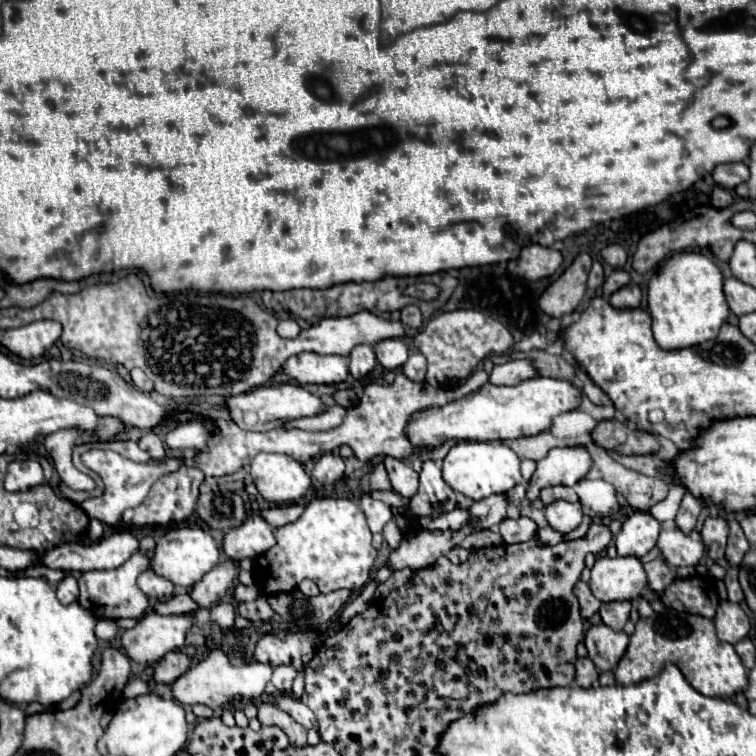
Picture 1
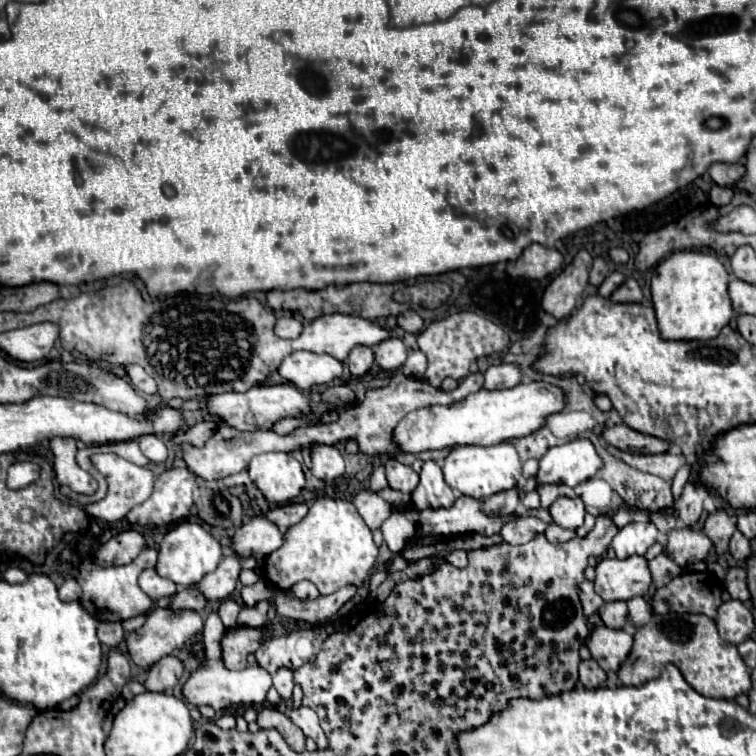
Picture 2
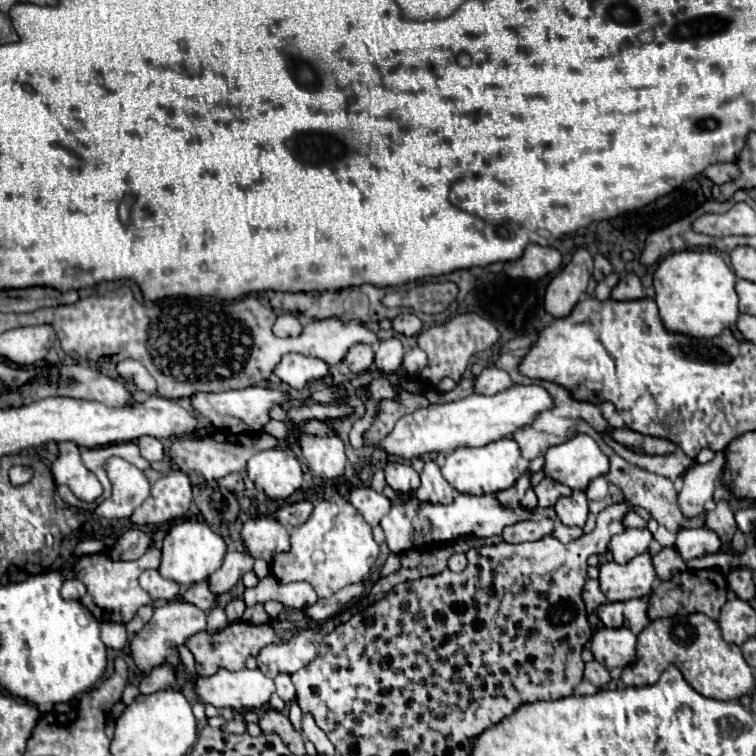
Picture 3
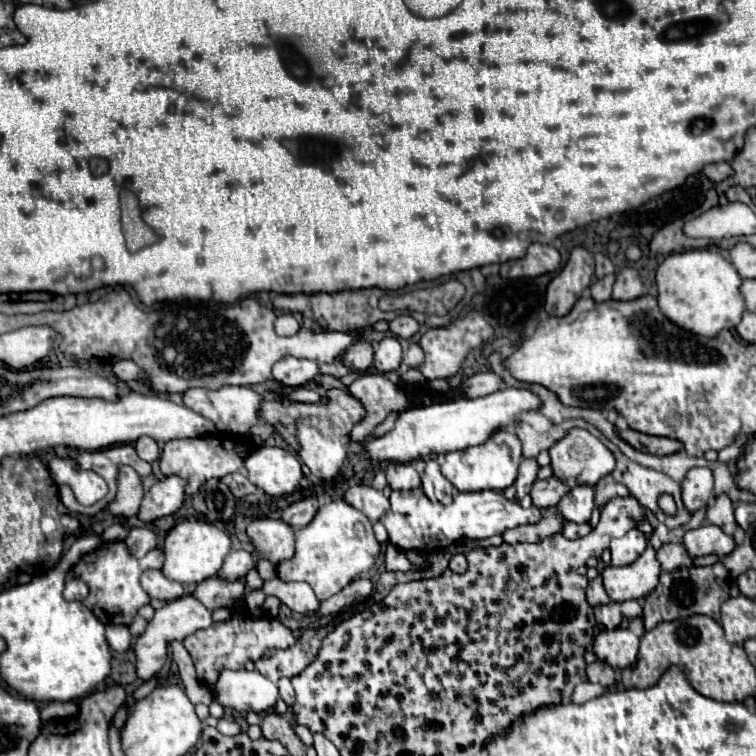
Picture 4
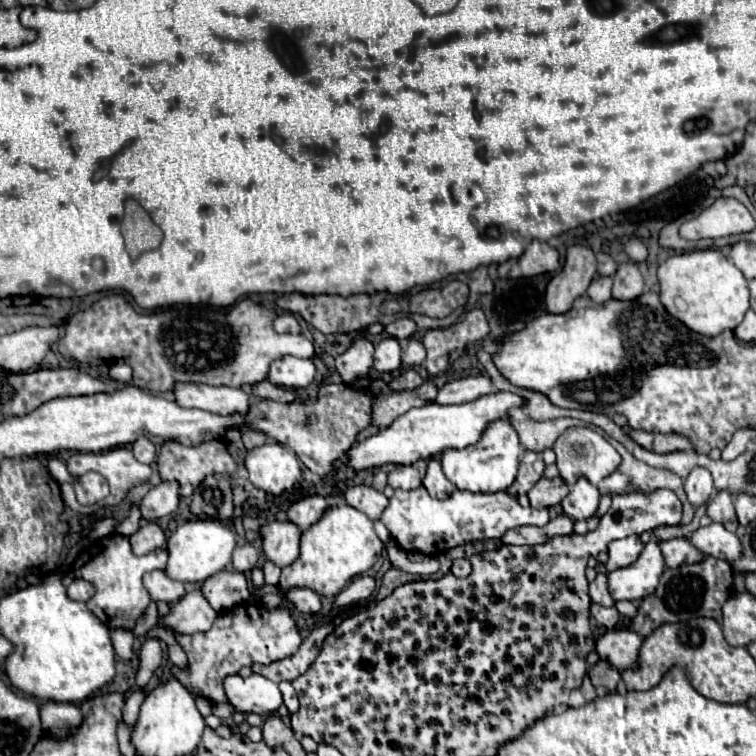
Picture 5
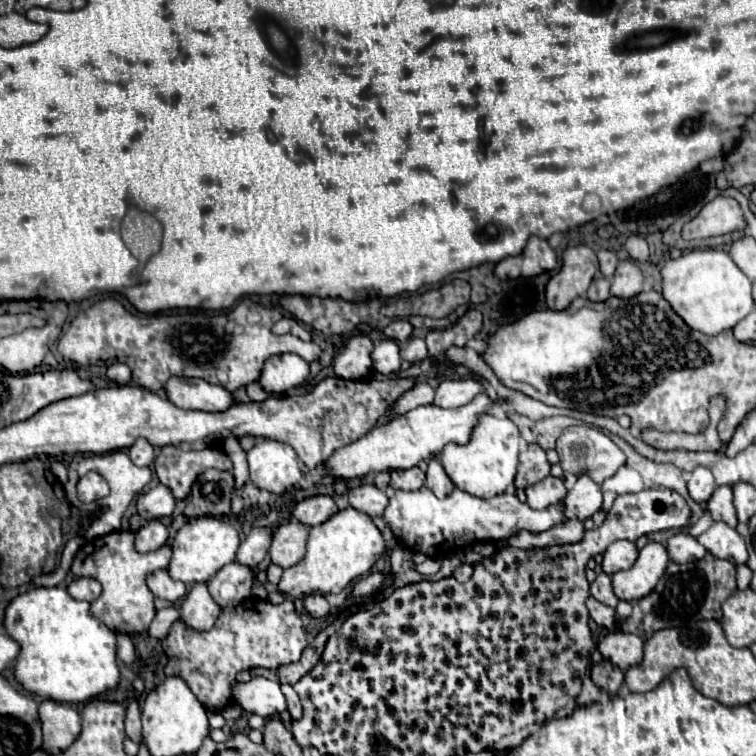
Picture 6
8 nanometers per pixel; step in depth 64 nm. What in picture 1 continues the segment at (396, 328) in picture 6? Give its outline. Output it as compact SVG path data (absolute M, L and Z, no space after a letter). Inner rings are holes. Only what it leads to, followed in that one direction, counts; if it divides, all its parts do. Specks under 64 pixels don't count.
M410 304L410 306L406 306L406 308L402 310L400 320L402 320L408 328L420 328L420 326L422 326L422 314L420 314L418 306L414 306L414 304Z

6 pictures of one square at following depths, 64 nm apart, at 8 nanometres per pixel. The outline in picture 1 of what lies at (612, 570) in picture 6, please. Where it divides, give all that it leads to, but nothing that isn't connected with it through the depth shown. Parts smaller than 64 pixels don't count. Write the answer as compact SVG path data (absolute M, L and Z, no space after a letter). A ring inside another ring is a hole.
M634 512L616 536L618 556L644 556L656 546L660 522L648 512Z

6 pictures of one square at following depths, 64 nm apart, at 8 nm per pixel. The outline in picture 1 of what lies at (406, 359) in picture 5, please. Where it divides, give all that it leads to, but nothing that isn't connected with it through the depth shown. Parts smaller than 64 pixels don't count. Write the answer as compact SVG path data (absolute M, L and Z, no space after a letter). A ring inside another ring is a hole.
M412 352L406 360L406 364L402 366L404 374L412 380L412 382L424 382L426 376L426 358L420 352Z

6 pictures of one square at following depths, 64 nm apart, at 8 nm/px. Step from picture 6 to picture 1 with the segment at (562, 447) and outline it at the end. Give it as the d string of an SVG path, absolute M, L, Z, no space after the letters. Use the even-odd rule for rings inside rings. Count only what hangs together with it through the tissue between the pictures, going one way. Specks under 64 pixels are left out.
M584 446L552 448L542 460L538 460L538 468L530 478L530 490L526 494L526 500L538 498L540 490L546 486L574 486L590 472L590 468L592 456Z

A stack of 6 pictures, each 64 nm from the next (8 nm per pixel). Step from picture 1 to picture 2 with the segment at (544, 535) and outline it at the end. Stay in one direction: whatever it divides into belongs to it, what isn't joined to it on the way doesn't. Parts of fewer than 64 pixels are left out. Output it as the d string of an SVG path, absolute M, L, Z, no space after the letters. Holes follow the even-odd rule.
M550 524L548 532L544 532L544 534L552 542L568 542L568 540L576 538L576 530L568 530L568 528L562 528L558 524Z

